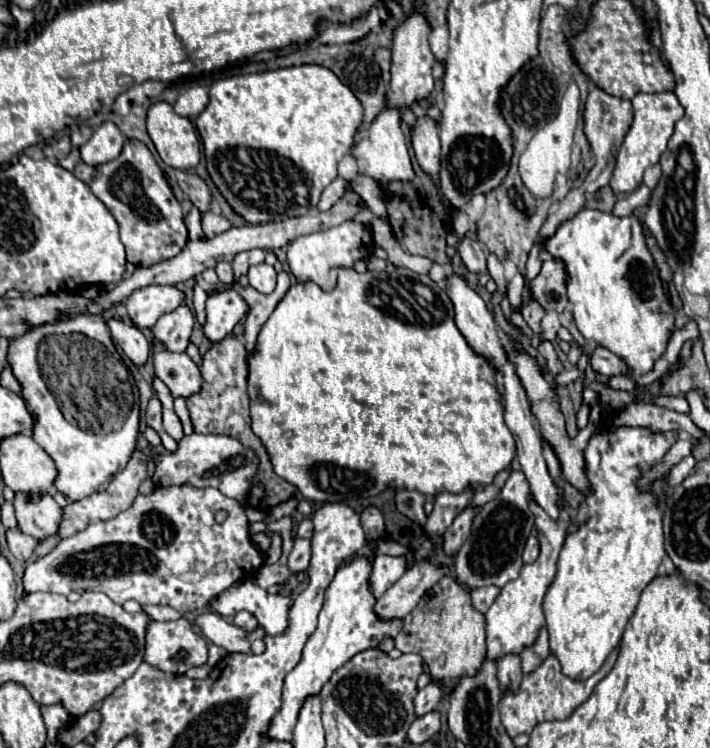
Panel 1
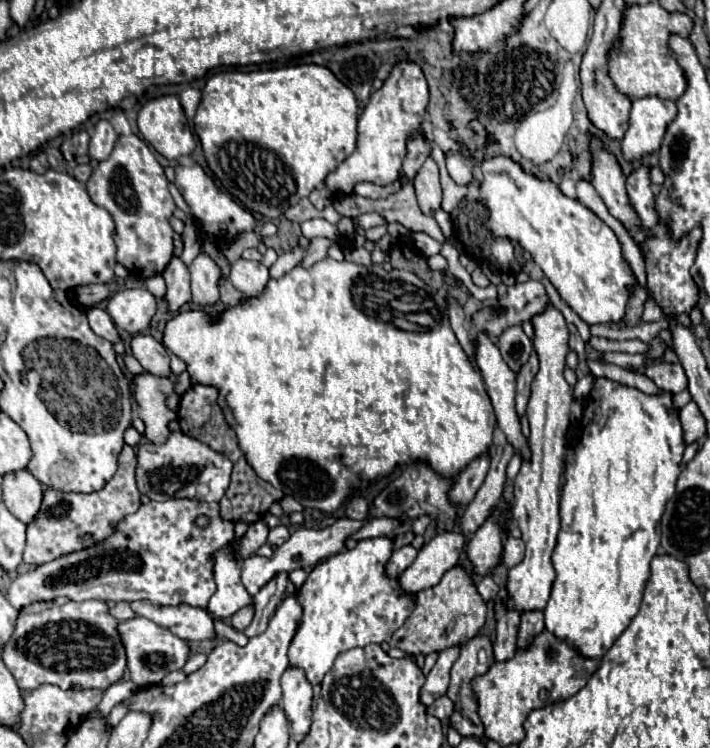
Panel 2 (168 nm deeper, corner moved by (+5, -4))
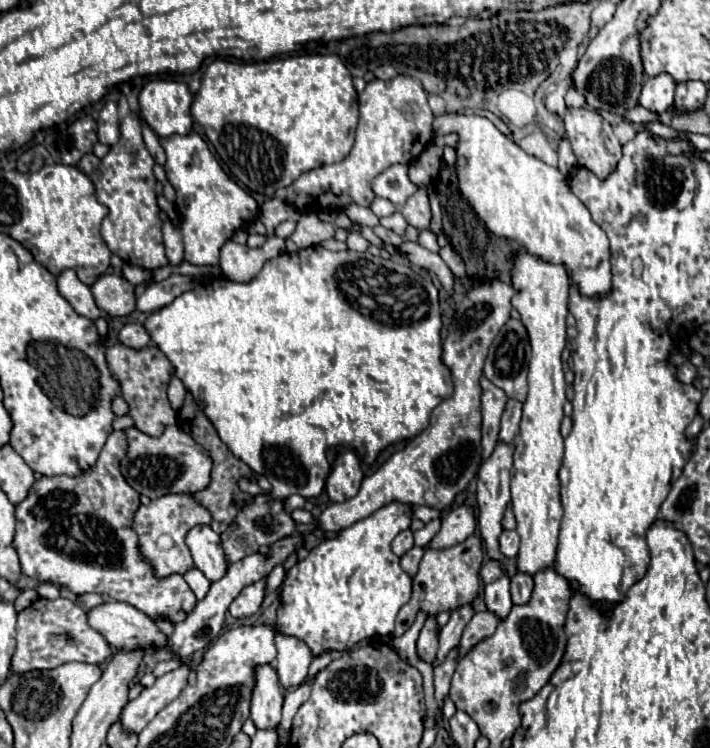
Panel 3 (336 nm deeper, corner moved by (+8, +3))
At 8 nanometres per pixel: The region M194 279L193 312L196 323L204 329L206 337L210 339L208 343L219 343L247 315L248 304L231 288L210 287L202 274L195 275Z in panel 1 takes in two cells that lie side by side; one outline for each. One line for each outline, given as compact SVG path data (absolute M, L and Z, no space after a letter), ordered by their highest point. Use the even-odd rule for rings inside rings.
M202 274L195 275L196 285L194 285L194 314L196 316L196 323L202 326L206 322L205 303L207 299L207 290L210 286L204 281Z
M210 287L205 303L206 322L201 326L210 339L208 343L219 343L225 339L247 311L248 304L236 291Z

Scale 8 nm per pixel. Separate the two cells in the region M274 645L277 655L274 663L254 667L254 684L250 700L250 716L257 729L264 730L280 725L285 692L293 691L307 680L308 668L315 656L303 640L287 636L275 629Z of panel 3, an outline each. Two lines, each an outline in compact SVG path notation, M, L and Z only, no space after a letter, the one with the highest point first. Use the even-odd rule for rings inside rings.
M275 629L274 645L277 655L273 668L284 692L293 691L307 680L308 668L315 656L303 640L287 636Z
M273 663L255 666L254 679L249 718L257 729L275 728L282 719L285 692Z

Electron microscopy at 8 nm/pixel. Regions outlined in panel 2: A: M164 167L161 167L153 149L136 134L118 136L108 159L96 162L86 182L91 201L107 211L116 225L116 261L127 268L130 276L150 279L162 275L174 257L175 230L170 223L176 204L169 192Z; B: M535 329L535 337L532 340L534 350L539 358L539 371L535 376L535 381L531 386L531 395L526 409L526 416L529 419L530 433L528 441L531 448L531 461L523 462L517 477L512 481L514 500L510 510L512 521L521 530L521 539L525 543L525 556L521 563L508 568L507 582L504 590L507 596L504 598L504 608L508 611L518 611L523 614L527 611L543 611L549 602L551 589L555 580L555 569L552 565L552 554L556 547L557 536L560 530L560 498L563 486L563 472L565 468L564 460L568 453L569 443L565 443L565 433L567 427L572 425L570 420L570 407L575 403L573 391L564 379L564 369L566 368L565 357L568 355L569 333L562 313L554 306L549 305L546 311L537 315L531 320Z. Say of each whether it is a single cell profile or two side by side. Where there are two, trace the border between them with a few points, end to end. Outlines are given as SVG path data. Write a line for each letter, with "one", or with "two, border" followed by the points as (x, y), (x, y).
A: one
B: one

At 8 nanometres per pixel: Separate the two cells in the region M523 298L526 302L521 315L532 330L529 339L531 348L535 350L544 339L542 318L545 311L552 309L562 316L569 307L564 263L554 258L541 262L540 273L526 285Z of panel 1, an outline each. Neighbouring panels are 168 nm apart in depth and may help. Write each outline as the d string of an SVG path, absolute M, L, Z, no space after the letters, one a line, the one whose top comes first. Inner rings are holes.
M559 259L541 262L540 273L526 285L528 300L538 302L545 311L552 309L559 315L569 307L566 290L566 268Z
M526 289L523 292L523 298L526 299L526 302L521 315L524 318L524 321L528 323L527 325L530 330L532 330L532 336L529 339L531 348L535 350L538 345L540 345L540 341L544 339L544 333L542 333L542 318L544 317L545 310L540 307L538 302L528 300L529 293Z

